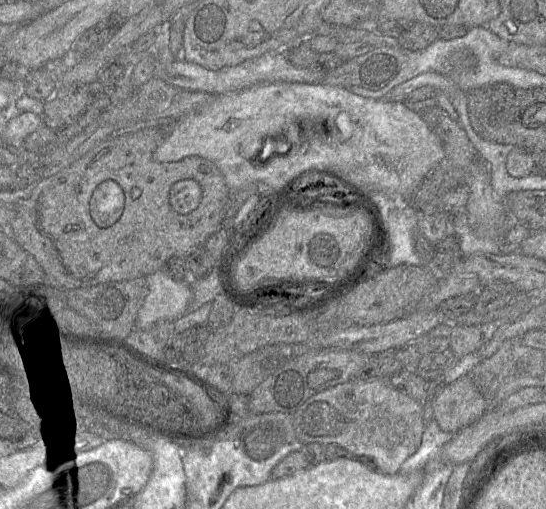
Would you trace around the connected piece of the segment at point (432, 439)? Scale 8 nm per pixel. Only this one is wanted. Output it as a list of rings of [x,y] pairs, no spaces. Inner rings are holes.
[[[435,419],[427,422],[420,447],[403,462],[399,473],[409,473],[422,469],[454,436],[455,433],[443,431]]]

